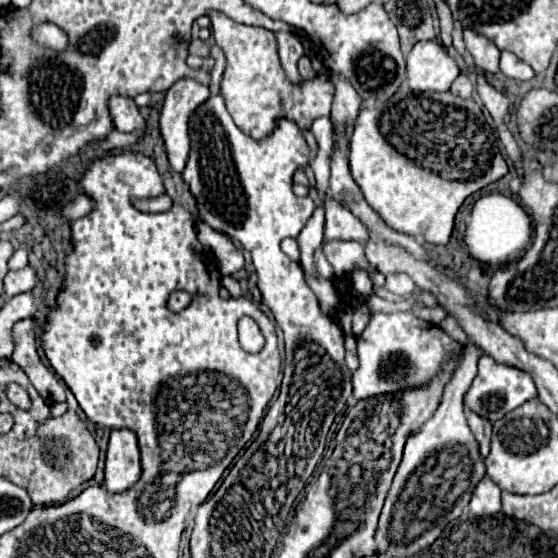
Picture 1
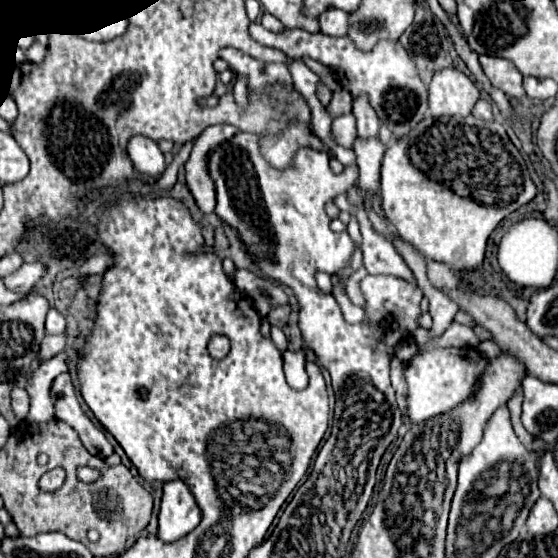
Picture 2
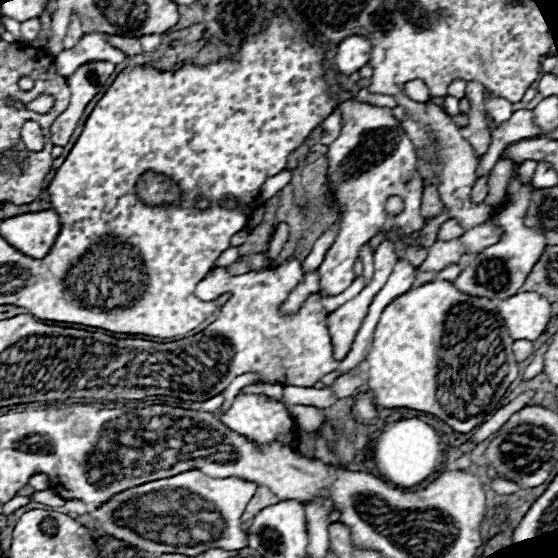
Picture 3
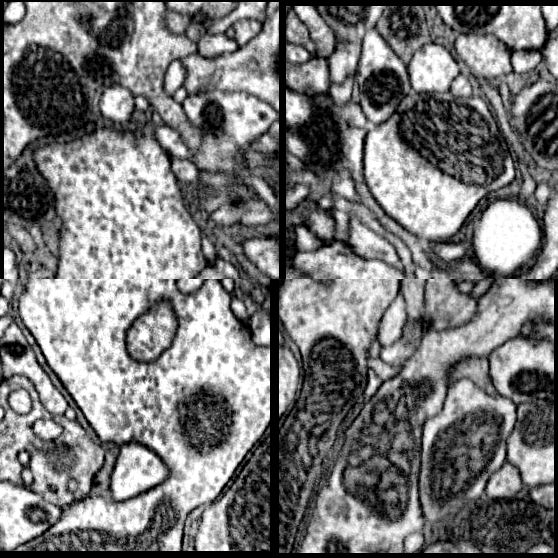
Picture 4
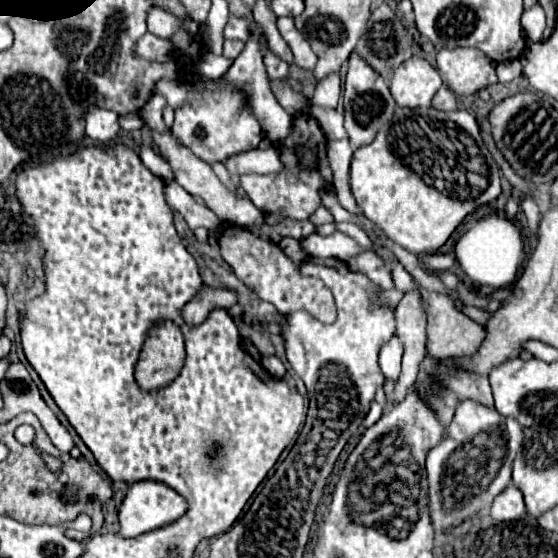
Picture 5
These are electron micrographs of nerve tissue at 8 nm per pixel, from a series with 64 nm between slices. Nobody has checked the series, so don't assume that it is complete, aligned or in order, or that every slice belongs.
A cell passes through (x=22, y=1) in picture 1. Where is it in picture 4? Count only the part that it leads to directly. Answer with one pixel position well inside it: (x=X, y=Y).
(x=14, y=12)

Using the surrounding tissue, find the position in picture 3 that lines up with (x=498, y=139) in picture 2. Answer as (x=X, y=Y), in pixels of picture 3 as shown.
(x=503, y=378)

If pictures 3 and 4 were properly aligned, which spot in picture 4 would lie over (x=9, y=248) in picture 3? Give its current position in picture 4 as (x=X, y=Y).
(x=140, y=497)

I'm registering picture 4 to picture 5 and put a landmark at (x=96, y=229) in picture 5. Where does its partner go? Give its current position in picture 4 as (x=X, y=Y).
(x=104, y=203)

